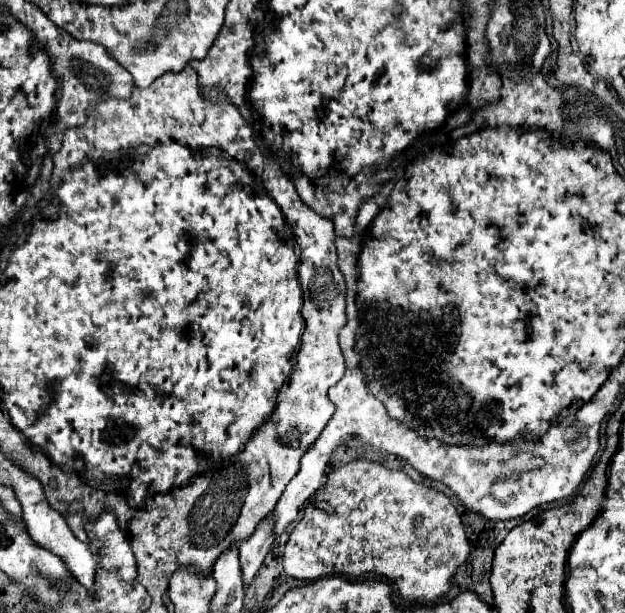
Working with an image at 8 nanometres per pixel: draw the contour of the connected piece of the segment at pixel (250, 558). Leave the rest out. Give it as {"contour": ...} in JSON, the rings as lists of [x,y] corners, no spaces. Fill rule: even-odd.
{"contour":[[[263,519],[259,523],[259,527],[255,529],[255,533],[245,543],[239,545],[239,565],[241,565],[243,585],[245,587],[249,587],[249,583],[253,581],[253,577],[261,569],[263,559],[269,553],[271,543],[273,543],[271,523],[267,519]]]}

